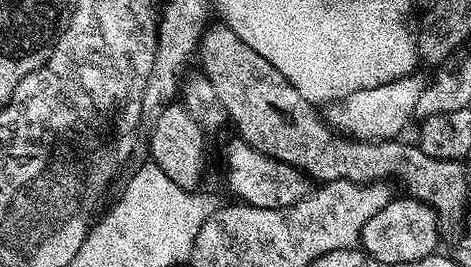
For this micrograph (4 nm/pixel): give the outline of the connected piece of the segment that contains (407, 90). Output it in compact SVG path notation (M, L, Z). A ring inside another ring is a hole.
M412 73L401 77L397 81L389 81L385 85L377 85L373 89L354 91L328 106L325 111L327 124L338 134L352 139L367 139L370 143L377 143L381 139L399 139L406 129L407 122L415 119L417 101L421 93L427 88L429 79L425 74Z

